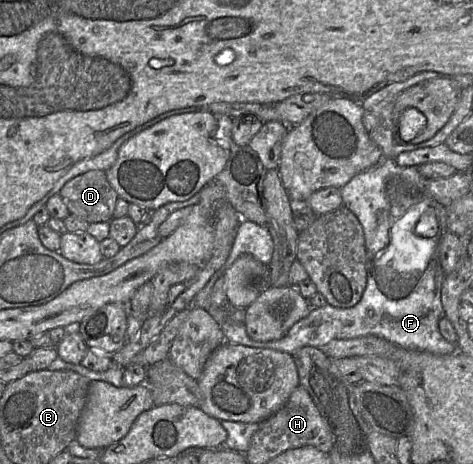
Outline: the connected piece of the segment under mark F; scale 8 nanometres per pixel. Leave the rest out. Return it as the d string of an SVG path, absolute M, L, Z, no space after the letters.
M382 157L380 162L357 174L354 176L346 185L344 185L340 191L343 199L343 205L346 206L348 209L350 209L356 217L359 219L364 235L365 235L365 246L366 246L366 256L367 256L367 285L365 288L365 291L362 295L361 300L353 307L349 308L340 308L335 307L327 303L324 306L321 307L312 307L309 314L300 319L298 322L296 322L286 333L284 337L278 340L274 341L255 341L252 340L247 332L246 328L243 323L228 323L225 320L226 314L225 314L225 307L217 307L214 306L210 299L210 288L209 287L203 287L194 297L193 299L193 305L198 306L200 308L205 309L208 311L213 318L219 323L221 326L223 333L224 333L224 339L226 342L237 344L237 345L245 345L248 347L255 347L255 348L268 348L273 349L280 352L285 352L289 354L293 354L297 349L300 349L304 346L312 346L312 347L322 347L323 345L327 344L332 339L349 339L349 338L356 338L366 335L375 335L377 337L384 338L392 343L398 344L404 348L408 349L417 349L422 351L427 351L433 354L439 354L439 355L445 355L445 354L451 354L457 351L457 344L452 344L449 341L447 341L440 333L438 322L439 320L445 316L442 300L441 300L441 291L442 291L442 284L443 280L445 278L445 273L442 269L440 258L439 258L439 246L442 237L444 234L449 231L447 226L447 211L446 207L440 204L436 199L434 199L430 193L426 189L426 182L427 179L424 178L418 169L418 166L408 166L408 167L402 167L397 164L395 159Z

